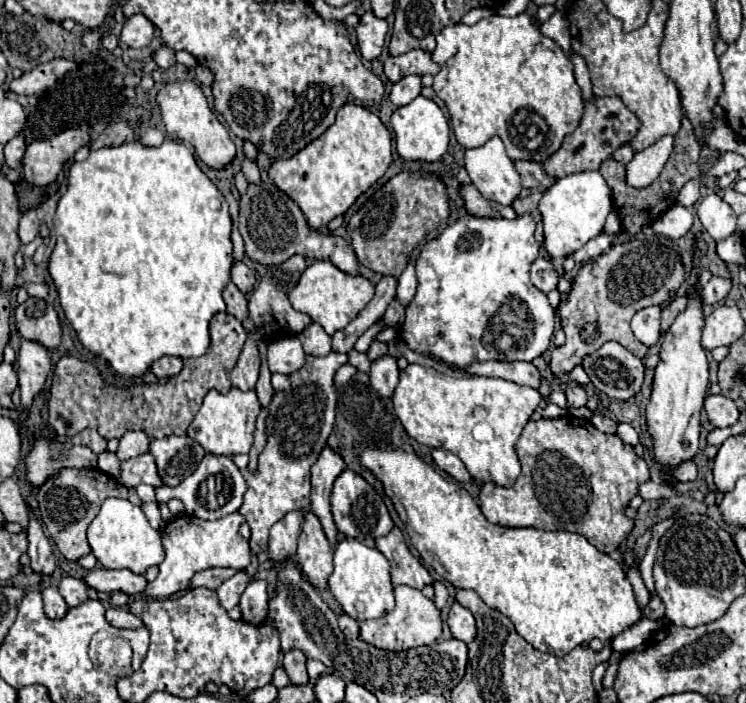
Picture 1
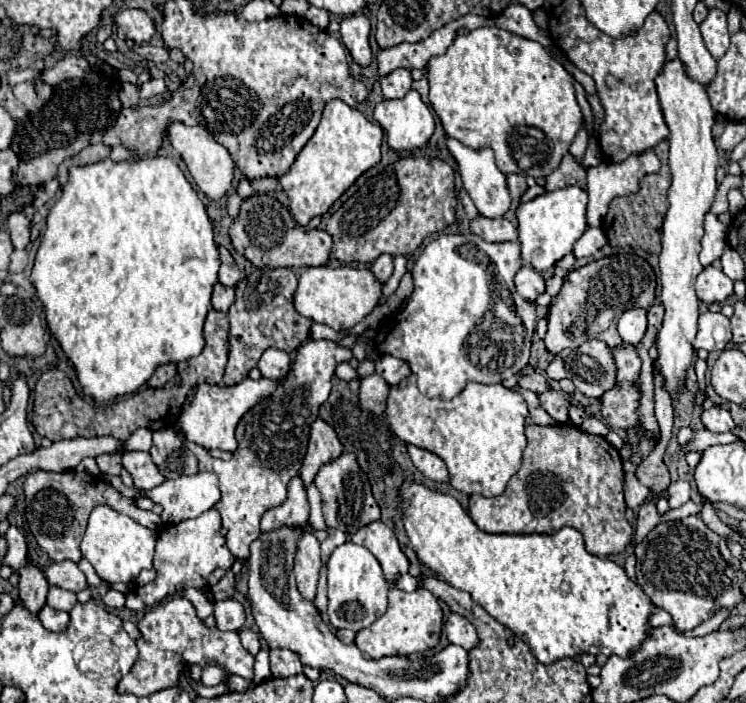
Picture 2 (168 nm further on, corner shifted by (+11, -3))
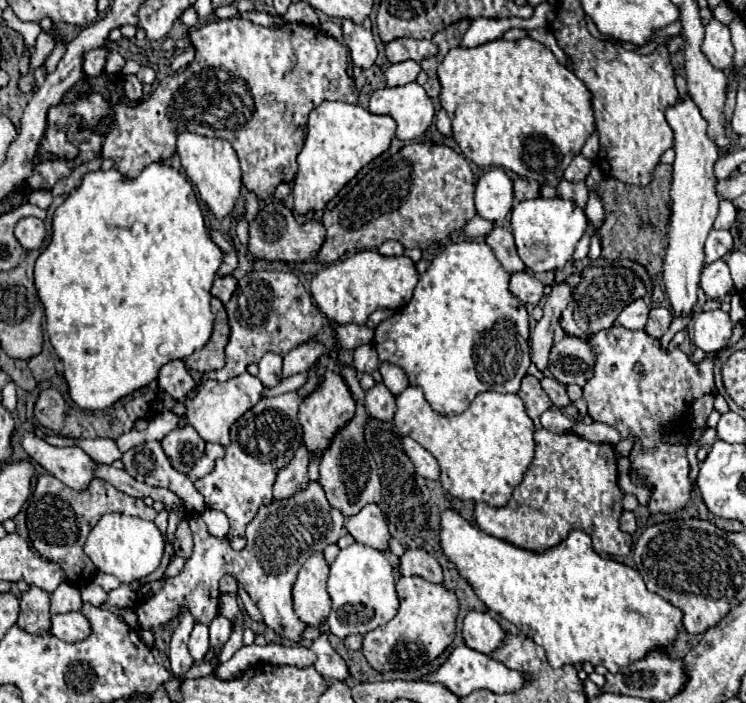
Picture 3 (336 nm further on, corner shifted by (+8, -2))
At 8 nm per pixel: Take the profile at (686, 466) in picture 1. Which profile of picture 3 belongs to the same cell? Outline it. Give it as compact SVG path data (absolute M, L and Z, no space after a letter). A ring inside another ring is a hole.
M652 307L650 309L650 315L648 315L648 323L646 323L646 333L660 339L666 329L670 327L672 323L672 311L666 309L666 307Z

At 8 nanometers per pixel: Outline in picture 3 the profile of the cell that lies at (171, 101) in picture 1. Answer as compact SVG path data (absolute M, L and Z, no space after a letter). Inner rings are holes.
M182 133L178 135L178 155L182 159L182 167L188 179L196 185L200 199L208 205L212 215L216 219L224 219L226 215L230 215L240 197L242 187L238 155L232 149L232 145L224 139L208 139L194 133Z

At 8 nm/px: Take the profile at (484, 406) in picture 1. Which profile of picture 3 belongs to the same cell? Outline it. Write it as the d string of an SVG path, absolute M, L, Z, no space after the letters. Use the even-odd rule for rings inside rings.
M410 385L402 395L396 397L396 405L398 405L398 411L394 415L394 425L398 433L412 437L436 457L440 465L440 483L446 493L462 501L474 501L474 503L484 501L490 507L504 507L508 503L514 487L524 479L524 473L528 471L534 459L534 439L532 439L534 423L526 415L524 403L520 401L518 395L480 393L464 413L454 417L442 417L432 411L428 401L424 399L422 389Z

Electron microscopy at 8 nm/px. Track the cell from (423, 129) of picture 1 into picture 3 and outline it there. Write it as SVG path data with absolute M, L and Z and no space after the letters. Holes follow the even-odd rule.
M416 81L408 83L408 85L402 85L402 87L384 87L384 89L374 91L370 95L370 101L368 101L368 111L376 113L376 115L394 117L394 121L398 125L396 137L402 139L402 141L418 139L430 127L430 123L434 121L434 105L432 105L430 97L426 95L424 87L418 85Z

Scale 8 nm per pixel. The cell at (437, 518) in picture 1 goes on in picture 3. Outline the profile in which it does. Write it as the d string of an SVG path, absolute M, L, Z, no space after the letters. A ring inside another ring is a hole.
M444 511L440 545L444 555L474 587L484 605L514 623L536 645L544 647L552 667L566 663L592 663L604 665L610 673L618 673L622 667L644 659L654 649L670 651L680 633L682 611L660 595L648 591L642 575L636 569L614 559L602 559L592 549L592 541L584 531L572 531L560 545L544 553L532 553L480 531L458 511Z

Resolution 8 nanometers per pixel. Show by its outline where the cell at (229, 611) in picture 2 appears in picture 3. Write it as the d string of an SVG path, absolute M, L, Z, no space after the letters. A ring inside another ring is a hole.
M218 615L218 617L210 623L210 647L212 647L212 651L214 651L212 661L218 661L220 651L222 651L224 643L226 643L228 637L230 637L230 631L232 631L232 623L230 623L226 617L222 617L222 615Z

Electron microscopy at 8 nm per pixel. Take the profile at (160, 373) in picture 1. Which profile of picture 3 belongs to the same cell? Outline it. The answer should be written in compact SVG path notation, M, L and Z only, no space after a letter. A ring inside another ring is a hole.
M176 359L176 361L170 361L166 363L162 369L160 369L160 375L158 375L158 385L162 391L170 393L174 399L184 399L186 395L190 395L196 387L196 381L194 377L190 375L190 371L186 369L184 361Z

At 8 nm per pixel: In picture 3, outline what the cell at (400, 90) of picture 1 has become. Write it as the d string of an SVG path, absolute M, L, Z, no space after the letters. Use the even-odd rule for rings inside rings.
M416 61L394 63L386 69L386 83L388 87L400 87L400 85L416 81L418 73L420 73L420 65Z

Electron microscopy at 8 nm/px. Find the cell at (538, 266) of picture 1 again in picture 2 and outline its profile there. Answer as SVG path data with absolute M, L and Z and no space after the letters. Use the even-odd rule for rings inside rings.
M523 266L523 268L517 272L517 276L515 276L515 286L517 286L517 292L519 292L523 298L531 300L531 302L535 302L535 298L545 292L545 280L543 280L541 274L539 274L535 268L531 268L531 266Z

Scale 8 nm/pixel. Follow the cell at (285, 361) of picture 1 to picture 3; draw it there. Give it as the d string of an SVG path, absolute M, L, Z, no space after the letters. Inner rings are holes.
M266 353L262 361L258 363L258 367L260 367L258 379L266 389L276 387L280 383L280 377L282 377L282 357L280 355Z

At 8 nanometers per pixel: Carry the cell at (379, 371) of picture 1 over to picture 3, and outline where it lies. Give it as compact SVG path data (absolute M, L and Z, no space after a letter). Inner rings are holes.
M378 383L378 385L374 385L370 391L366 391L364 407L366 407L368 415L372 415L374 419L392 421L392 419L394 419L394 413L396 413L396 399L394 399L394 395L386 389L384 383Z

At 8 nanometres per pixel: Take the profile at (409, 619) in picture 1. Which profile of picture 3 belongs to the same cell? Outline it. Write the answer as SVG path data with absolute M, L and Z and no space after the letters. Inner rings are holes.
M414 575L400 577L396 583L396 593L400 597L400 609L396 617L364 635L362 653L370 667L380 673L410 671L432 663L454 641L456 635L458 597L454 591Z

